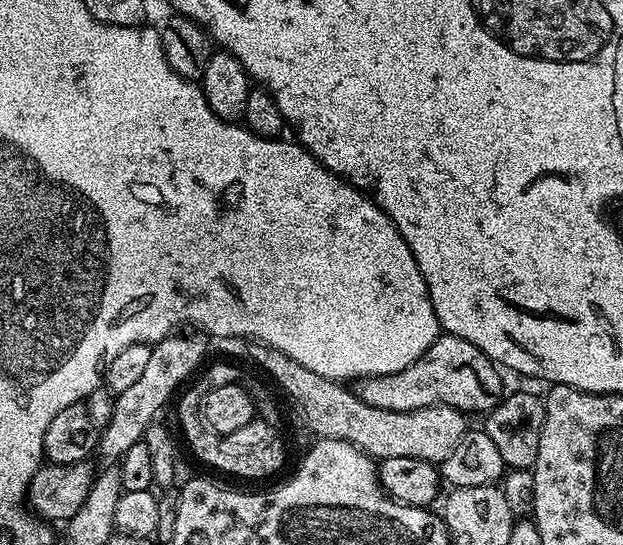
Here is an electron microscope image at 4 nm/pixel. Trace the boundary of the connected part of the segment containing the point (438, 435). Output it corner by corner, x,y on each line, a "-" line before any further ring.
257,343
256,360
272,375
272,380
304,411
304,420
326,440
345,440
360,448
377,461
386,458
422,458
440,466
458,446
464,433
469,431
469,417
456,408
430,406
409,412
378,410
378,406
366,406
351,387
335,380
322,378
314,370
306,370
294,358
282,354
268,345

